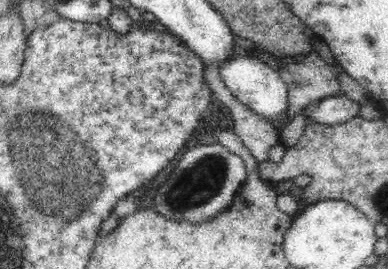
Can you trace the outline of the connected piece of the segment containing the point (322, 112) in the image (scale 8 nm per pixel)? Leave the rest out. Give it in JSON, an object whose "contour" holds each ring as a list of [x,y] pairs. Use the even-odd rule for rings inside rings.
{"contour":[[[332,96],[320,100],[317,107],[306,113],[306,125],[322,124],[335,126],[346,124],[359,115],[360,104],[352,102],[348,96]]]}

